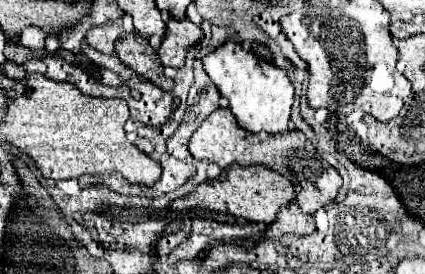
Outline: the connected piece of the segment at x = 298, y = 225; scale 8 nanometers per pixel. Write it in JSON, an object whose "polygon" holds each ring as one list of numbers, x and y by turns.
{"polygon":[[290,203,282,207,278,213,276,221,268,227,268,235,284,235,284,233,296,233,296,235,306,235,312,233,314,227,314,215,302,213,298,203]]}

